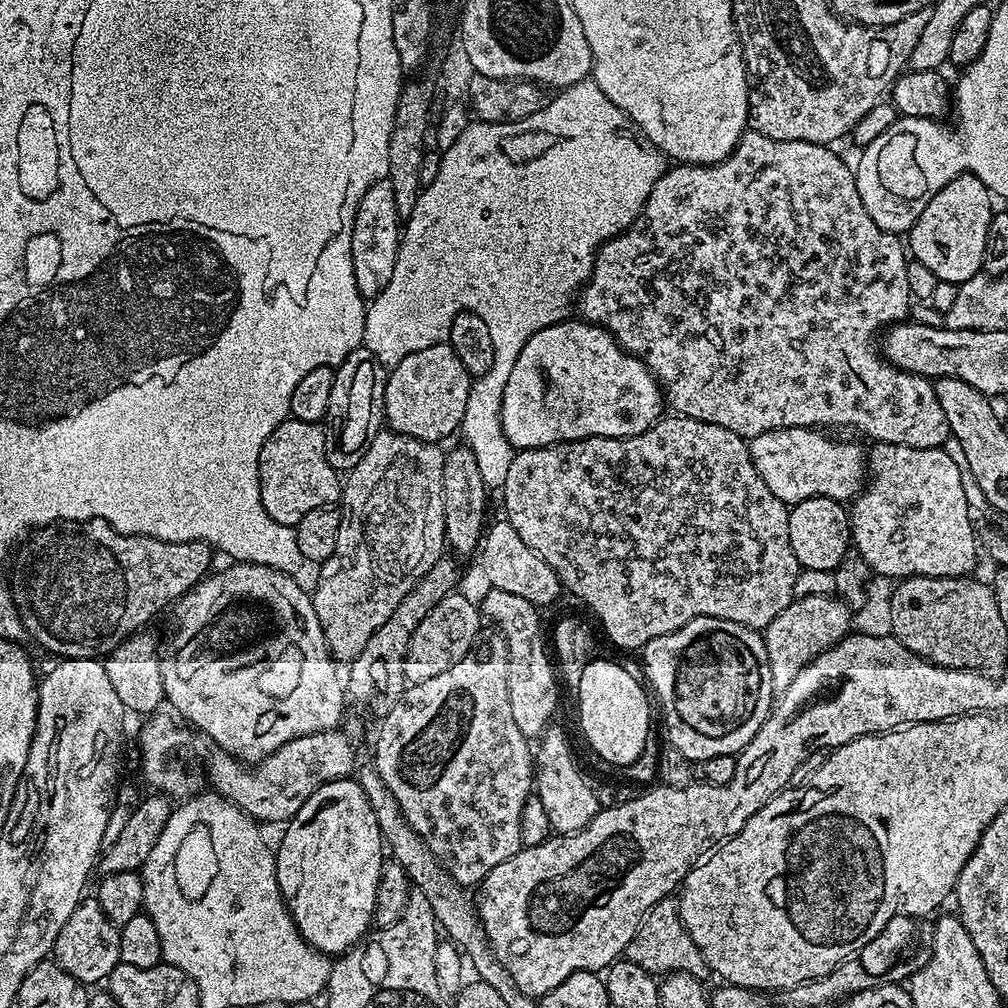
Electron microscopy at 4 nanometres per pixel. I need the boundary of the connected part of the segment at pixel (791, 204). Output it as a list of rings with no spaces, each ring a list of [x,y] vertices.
[[[748,130],[736,143],[736,149],[722,162],[717,164],[677,163],[675,166],[669,167],[658,178],[654,190],[650,190],[650,194],[644,203],[644,209],[640,211],[640,217],[625,232],[619,232],[614,239],[607,240],[604,245],[596,250],[596,261],[592,267],[592,275],[588,277],[588,283],[584,285],[578,296],[579,315],[590,324],[597,324],[599,328],[608,329],[625,350],[644,361],[644,365],[656,376],[656,381],[659,382],[663,391],[667,407],[673,413],[698,418],[702,422],[710,422],[714,426],[726,426],[726,430],[734,430],[734,434],[745,438],[766,434],[770,430],[778,430],[779,428],[816,428],[817,426],[824,426],[820,424],[849,424],[850,427],[865,432],[872,439],[872,442],[914,446],[915,448],[941,447],[948,441],[950,433],[946,414],[942,414],[942,402],[938,402],[935,383],[927,376],[915,376],[912,372],[903,372],[901,368],[896,368],[889,360],[884,359],[881,349],[878,347],[878,337],[882,330],[907,321],[910,316],[910,305],[913,303],[913,298],[910,282],[906,282],[906,266],[910,256],[906,251],[905,241],[897,233],[882,230],[882,226],[878,226],[878,222],[874,222],[874,218],[870,218],[870,214],[866,214],[866,206],[862,206],[862,194],[858,194],[855,171],[838,153],[832,151],[836,150],[827,144],[811,144],[797,140],[775,140],[774,138],[766,138],[766,134],[758,134]]]

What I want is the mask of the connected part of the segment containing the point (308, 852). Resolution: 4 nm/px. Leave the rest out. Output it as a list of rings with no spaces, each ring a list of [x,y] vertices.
[[[359,779],[318,786],[284,830],[280,848],[275,849],[276,877],[297,930],[317,952],[343,954],[355,948],[373,927],[380,874],[386,863],[384,836]]]

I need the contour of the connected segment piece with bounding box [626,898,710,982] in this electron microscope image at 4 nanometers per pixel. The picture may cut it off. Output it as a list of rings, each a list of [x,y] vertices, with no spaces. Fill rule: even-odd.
[[[672,898],[659,900],[649,910],[640,924],[640,929],[628,943],[626,956],[627,959],[638,962],[638,966],[642,966],[642,970],[646,970],[651,976],[657,978],[663,978],[669,972],[685,972],[704,982],[707,981],[707,976],[710,976],[706,958],[702,958],[702,950],[698,950],[698,946],[694,946],[694,938],[690,938],[688,927],[680,919],[679,903]]]

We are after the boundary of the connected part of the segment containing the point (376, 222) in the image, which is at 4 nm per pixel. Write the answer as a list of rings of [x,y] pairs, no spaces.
[[[386,178],[374,182],[358,202],[350,242],[354,282],[361,296],[374,298],[384,289],[386,282],[390,282],[390,274],[394,274],[394,262],[398,258],[401,235],[402,217],[398,214],[398,206],[394,206],[394,186],[390,186]]]

